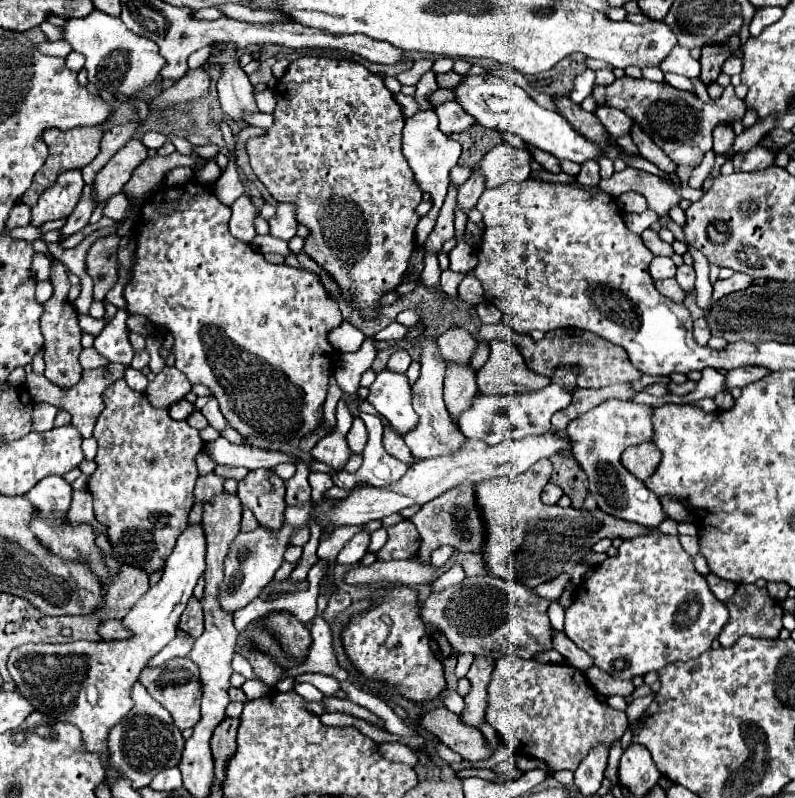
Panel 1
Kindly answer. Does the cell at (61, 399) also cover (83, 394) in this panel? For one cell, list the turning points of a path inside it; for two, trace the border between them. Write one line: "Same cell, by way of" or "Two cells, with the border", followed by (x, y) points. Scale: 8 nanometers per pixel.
Same cell, by way of (65, 400)

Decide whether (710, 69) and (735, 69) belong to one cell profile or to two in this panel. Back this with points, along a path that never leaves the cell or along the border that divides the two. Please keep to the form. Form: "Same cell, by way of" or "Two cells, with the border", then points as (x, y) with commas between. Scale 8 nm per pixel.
Two cells, with the border (721, 73), (721, 67), (723, 66), (723, 63), (729, 57), (731, 57), (731, 55), (738, 53)

